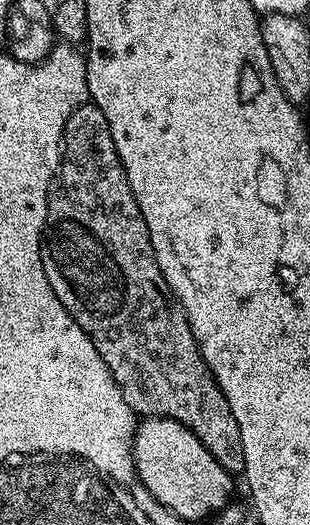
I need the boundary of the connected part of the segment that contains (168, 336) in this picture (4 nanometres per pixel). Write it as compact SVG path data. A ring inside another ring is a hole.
M91 102L78 103L67 118L67 126L61 139L61 163L57 165L57 174L53 177L53 183L49 190L46 224L41 242L41 256L45 277L51 286L51 290L59 298L59 302L63 302L66 310L73 315L73 321L93 339L95 350L109 368L114 382L117 383L123 394L123 402L127 402L129 409L141 418L166 416L183 426L187 426L197 435L199 442L203 442L203 446L207 446L207 450L211 450L213 457L230 474L244 473L243 442L239 434L239 422L235 422L235 414L231 414L231 406L227 406L227 398L223 394L223 390L219 390L207 362L201 357L201 351L191 334L191 326L187 322L185 312L181 309L181 305L173 299L169 287L165 285L163 270L159 270L159 262L155 258L155 250L151 246L147 222L143 222L143 214L135 202L135 194L131 194L131 186L127 182L127 174L123 170L119 154L115 150L115 142L111 138L107 118L103 118L103 110L99 110Z

